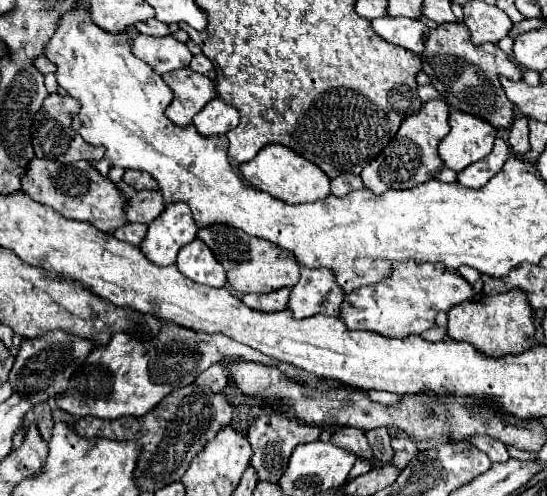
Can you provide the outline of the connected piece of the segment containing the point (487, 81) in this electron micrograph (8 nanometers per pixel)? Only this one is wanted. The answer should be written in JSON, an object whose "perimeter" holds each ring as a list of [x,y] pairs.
{"perimeter":[[[455,21],[443,23],[437,29],[429,29],[423,51],[423,71],[431,77],[433,87],[447,97],[447,103],[453,109],[477,115],[497,129],[507,129],[511,125],[513,105],[505,97],[499,75],[505,75],[511,81],[519,81],[521,71],[497,45],[473,45],[469,41],[469,29],[465,23]]]}

